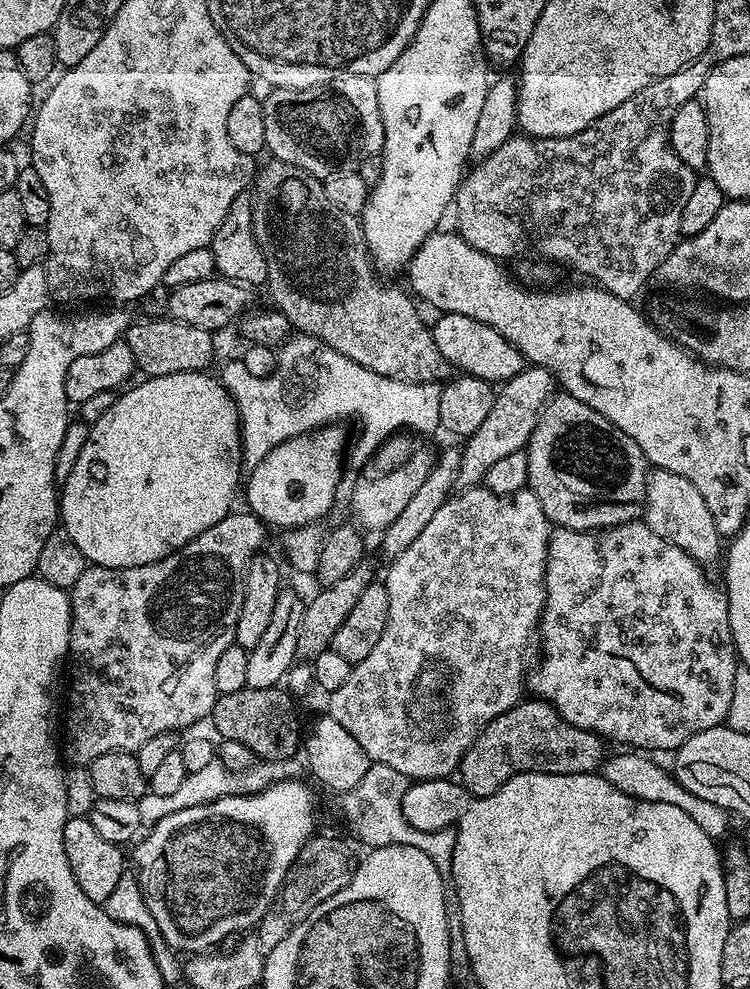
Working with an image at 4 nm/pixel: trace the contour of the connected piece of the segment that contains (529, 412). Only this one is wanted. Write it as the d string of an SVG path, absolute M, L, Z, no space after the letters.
M525 366L521 372L514 374L514 378L499 385L494 406L490 406L490 414L486 414L482 426L478 426L478 430L474 430L474 434L465 439L460 448L456 488L463 490L477 487L494 462L500 461L505 454L521 451L538 422L540 411L547 406L557 388L555 376L545 368L535 366Z

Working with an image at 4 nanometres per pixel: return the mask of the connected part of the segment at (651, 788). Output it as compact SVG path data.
M636 750L617 752L620 753L617 756L609 755L602 765L602 775L606 778L606 782L610 782L610 786L622 790L622 794L632 796L636 800L666 802L666 806L678 806L678 810L682 810L690 818L694 818L694 822L698 822L698 826L702 826L702 830L706 830L706 834L711 840L723 841L723 836L728 832L729 813L725 812L723 808L714 806L714 802L706 802L706 798L698 798L698 794L690 794L677 782L675 775L669 769L667 772L662 765L655 764L652 761L655 759L651 755L641 754Z

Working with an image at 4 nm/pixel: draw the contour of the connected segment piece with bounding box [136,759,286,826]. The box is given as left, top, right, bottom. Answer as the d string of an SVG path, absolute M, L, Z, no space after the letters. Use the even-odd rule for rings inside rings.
M214 759L210 762L210 766L206 766L205 769L189 772L186 782L182 782L181 788L175 794L154 794L151 790L145 792L144 797L136 801L141 825L157 824L162 822L162 818L166 818L178 810L206 804L223 796L247 796L250 792L260 792L268 785L285 779L286 776L285 765L280 762L252 762L256 764L242 769L241 772L235 772L234 769L227 768L226 765L220 763L219 759Z

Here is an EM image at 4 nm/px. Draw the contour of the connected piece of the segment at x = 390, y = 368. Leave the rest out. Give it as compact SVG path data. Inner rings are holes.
M275 158L269 161L269 164L259 165L250 185L250 195L252 229L268 263L266 289L272 295L271 303L276 311L286 317L297 333L326 342L326 346L338 350L338 354L346 354L346 358L358 362L358 366L374 370L374 374L411 384L447 381L450 366L446 358L438 354L438 346L434 346L431 327L420 321L417 301L403 287L387 288L379 280L381 277L368 254L359 219L338 210L338 206L326 198L321 177L312 176Z

